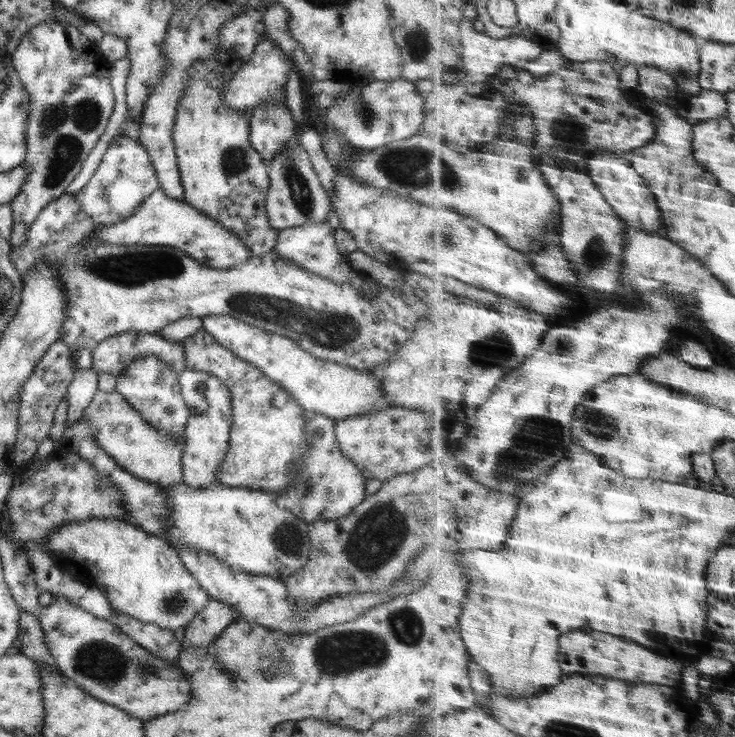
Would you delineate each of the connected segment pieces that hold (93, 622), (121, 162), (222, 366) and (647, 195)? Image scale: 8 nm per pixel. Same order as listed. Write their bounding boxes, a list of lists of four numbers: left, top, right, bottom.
[[38,596,192,721],[76,136,160,226],[181,328,308,495],[588,150,664,232]]

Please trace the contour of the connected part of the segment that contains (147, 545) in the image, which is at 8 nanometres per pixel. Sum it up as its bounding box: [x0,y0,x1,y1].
[40,519,211,631]

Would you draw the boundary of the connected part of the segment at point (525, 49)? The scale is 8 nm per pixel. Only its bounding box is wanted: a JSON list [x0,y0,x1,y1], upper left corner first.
[462,18,544,83]

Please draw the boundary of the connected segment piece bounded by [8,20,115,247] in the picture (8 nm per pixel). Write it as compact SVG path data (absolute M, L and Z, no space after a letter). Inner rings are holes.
M56 20L36 24L22 36L10 58L25 98L30 102L24 133L24 164L28 175L16 198L9 203L14 224L8 242L16 247L26 241L26 231L38 213L49 202L60 198L82 170L88 153L108 126L115 100L110 63L101 56L97 43L88 40L74 25L63 25Z

